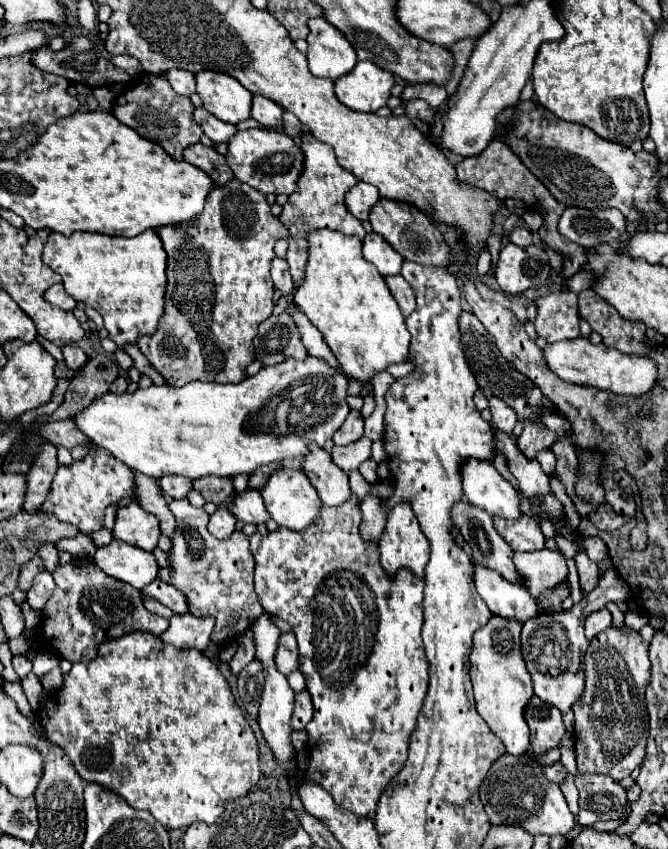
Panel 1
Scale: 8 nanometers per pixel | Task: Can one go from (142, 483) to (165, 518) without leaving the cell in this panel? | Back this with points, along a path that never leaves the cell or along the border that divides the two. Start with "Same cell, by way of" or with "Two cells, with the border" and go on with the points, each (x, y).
Same cell, by way of (155, 501)

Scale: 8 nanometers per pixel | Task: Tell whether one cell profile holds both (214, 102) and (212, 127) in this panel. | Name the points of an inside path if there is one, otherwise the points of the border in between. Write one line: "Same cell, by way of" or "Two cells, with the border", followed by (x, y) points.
Two cells, with the border (203, 107), (207, 109), (209, 113), (212, 113), (215, 117), (217, 117), (217, 119), (236, 125)

